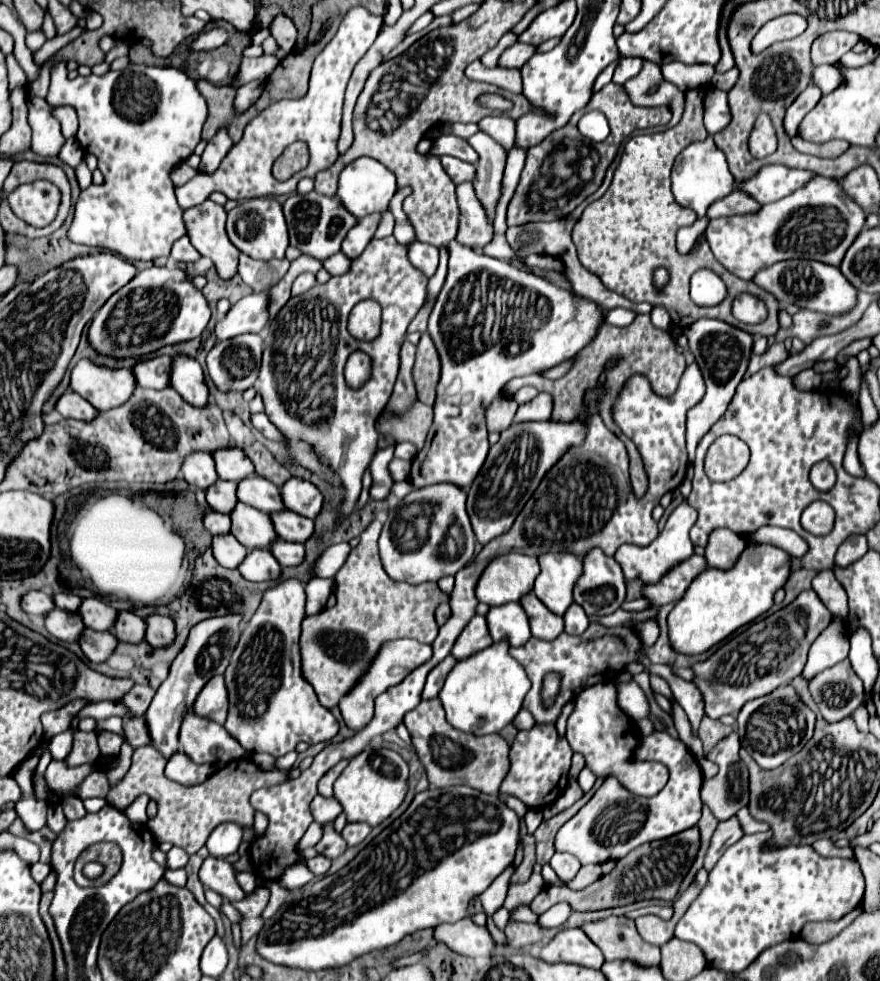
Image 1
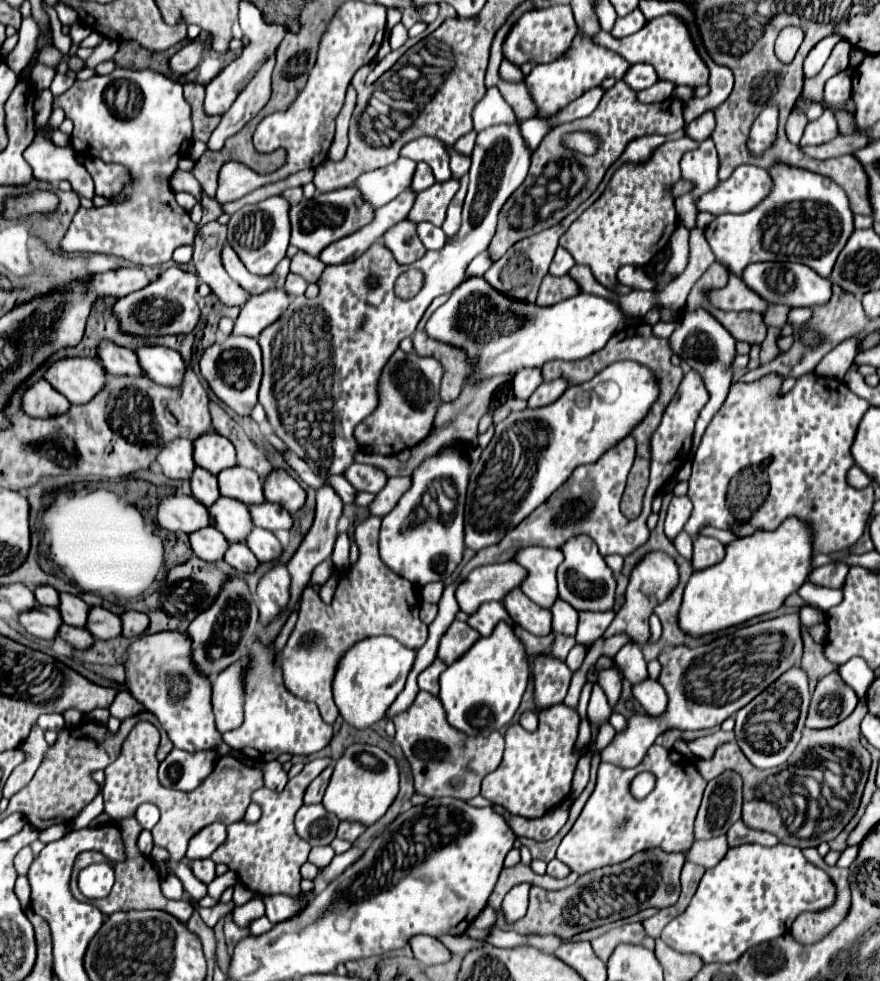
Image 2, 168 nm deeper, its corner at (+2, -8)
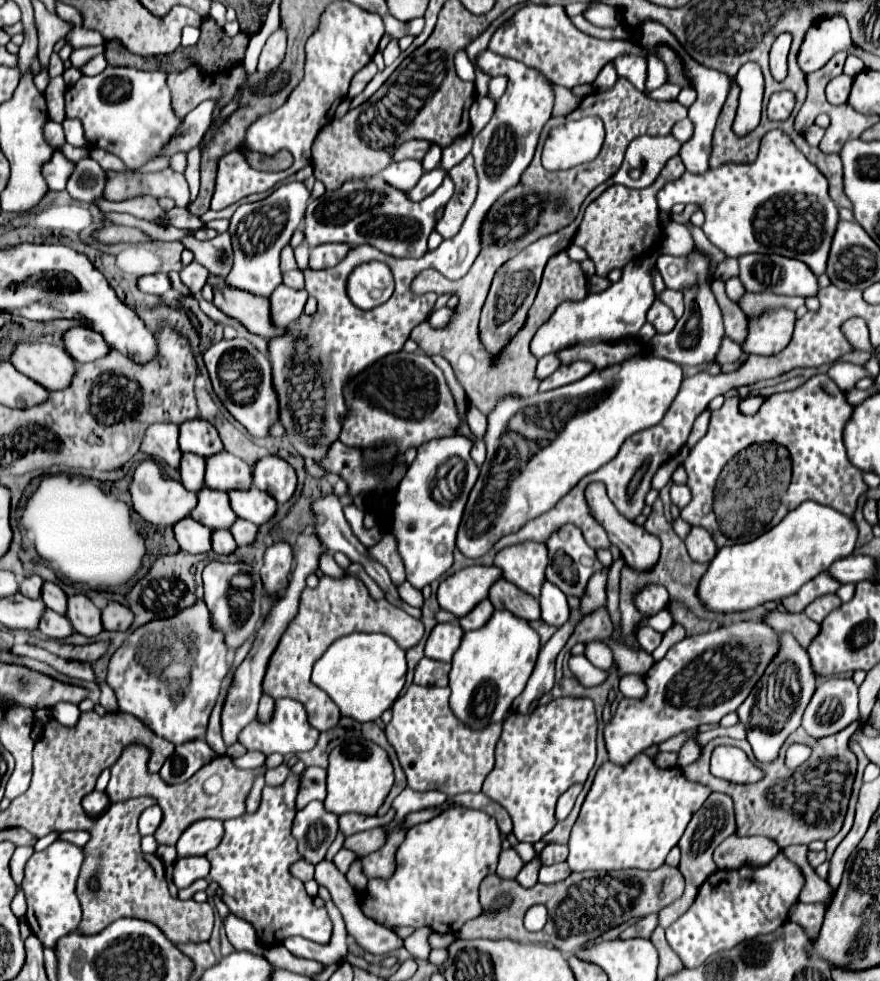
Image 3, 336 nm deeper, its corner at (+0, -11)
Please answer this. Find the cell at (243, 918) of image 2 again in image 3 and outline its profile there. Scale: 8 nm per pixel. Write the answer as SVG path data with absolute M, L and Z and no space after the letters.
M229 914L229 918L225 920L225 930L227 930L227 938L235 950L263 956L263 946L259 946L251 924L245 924L245 920L239 920L237 916Z

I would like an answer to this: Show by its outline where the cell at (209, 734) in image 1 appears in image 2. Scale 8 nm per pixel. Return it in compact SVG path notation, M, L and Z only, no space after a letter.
M173 631L143 635L135 639L127 649L125 685L147 711L157 715L159 723L165 727L177 749L185 749L189 753L217 751L219 757L233 755L233 749L225 745L221 733L215 727L211 713L211 683L193 667L189 647L191 641L187 635Z

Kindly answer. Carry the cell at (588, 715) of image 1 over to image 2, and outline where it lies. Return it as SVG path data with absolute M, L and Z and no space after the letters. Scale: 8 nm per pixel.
M639 773L633 781L631 781L631 793L633 793L633 797L637 797L637 799L643 799L645 795L649 795L651 793L651 789L653 789L653 785L655 785L655 777L651 775L651 773Z

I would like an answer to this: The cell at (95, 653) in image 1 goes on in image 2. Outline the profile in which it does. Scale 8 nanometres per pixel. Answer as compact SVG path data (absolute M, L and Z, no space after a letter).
M63 625L61 631L59 631L59 635L61 635L65 641L69 641L75 649L79 649L79 651L89 649L89 647L95 643L93 635L91 635L87 629L77 629L77 627Z

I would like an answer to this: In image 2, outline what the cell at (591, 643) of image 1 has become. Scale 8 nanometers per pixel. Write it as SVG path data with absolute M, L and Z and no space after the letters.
M543 651L527 655L527 663L533 677L535 711L539 713L543 709L563 703L573 675L567 663L555 657L553 653L543 653Z

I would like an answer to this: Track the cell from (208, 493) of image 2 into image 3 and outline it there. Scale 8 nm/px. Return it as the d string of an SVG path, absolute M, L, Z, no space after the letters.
M183 452L183 460L179 466L181 472L181 482L187 490L191 492L199 492L205 482L203 482L203 474L205 474L205 458L195 456L193 452Z

